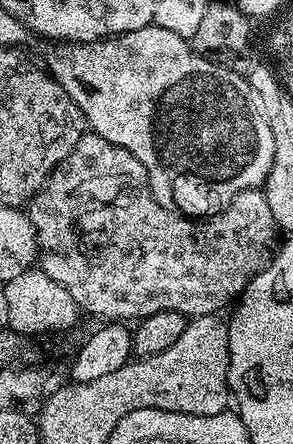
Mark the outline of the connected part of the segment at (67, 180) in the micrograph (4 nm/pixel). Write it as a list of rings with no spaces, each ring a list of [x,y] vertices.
[[[93,132],[83,134],[74,151],[51,174],[50,179],[46,181],[45,187],[30,199],[28,215],[38,236],[40,269],[52,280],[56,280],[56,284],[68,288],[68,292],[72,296],[74,303],[77,304],[79,311],[86,313],[87,310],[88,313],[102,318],[98,320],[130,320],[126,318],[141,320],[152,316],[156,312],[164,312],[165,310],[180,312],[187,316],[218,314],[221,311],[221,306],[228,305],[227,307],[229,307],[241,295],[247,284],[270,261],[272,251],[275,249],[274,234],[276,235],[276,227],[272,216],[272,208],[268,208],[268,200],[261,189],[241,190],[232,200],[232,204],[228,204],[228,208],[224,208],[219,214],[213,214],[211,218],[201,220],[188,218],[186,215],[178,213],[177,210],[164,208],[155,200],[154,194],[150,190],[148,172],[140,164],[140,160],[136,160],[136,156],[132,156],[132,152],[128,152],[108,140],[104,140],[100,135]]]

